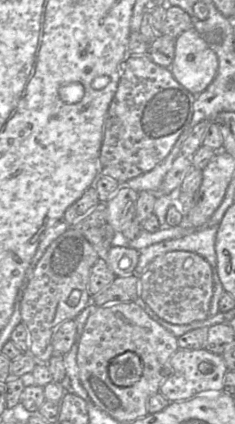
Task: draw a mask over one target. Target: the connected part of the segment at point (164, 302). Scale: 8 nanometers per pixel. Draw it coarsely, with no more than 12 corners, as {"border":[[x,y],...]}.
{"border":[[188,251],[159,255],[139,299],[164,321],[209,317],[211,266]]}

